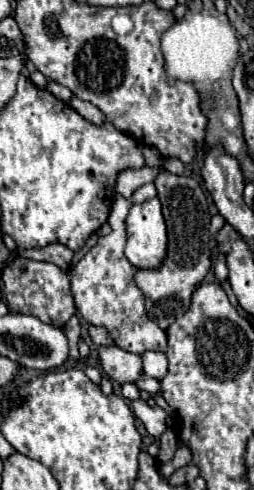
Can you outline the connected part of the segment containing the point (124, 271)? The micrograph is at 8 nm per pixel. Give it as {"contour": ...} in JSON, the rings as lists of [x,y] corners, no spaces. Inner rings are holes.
{"contour":[[[145,184],[139,190],[133,192],[131,200],[125,200],[121,196],[115,198],[111,214],[109,214],[109,226],[113,228],[109,236],[103,236],[97,240],[97,244],[83,256],[83,260],[79,260],[77,264],[77,274],[75,274],[75,266],[69,270],[69,278],[71,278],[71,294],[75,298],[75,304],[79,308],[79,312],[83,314],[83,318],[91,324],[97,326],[105,326],[109,330],[109,334],[115,338],[115,344],[135,352],[135,354],[143,354],[145,350],[155,350],[155,352],[165,352],[167,350],[167,334],[165,330],[161,330],[157,324],[153,324],[151,320],[147,320],[145,316],[145,300],[143,294],[139,292],[139,288],[135,288],[133,276],[137,272],[135,266],[131,266],[123,254],[125,248],[125,228],[123,222],[131,204],[137,202],[147,202],[151,198],[157,196],[155,184]]]}

